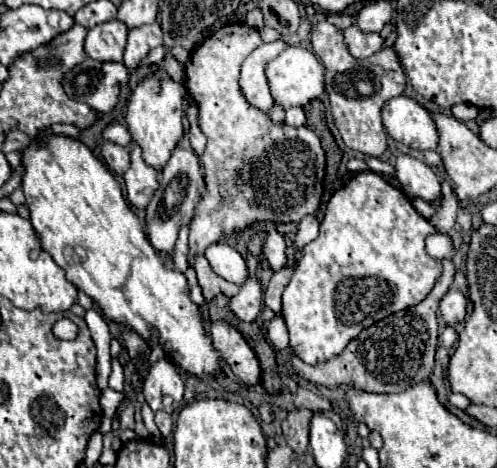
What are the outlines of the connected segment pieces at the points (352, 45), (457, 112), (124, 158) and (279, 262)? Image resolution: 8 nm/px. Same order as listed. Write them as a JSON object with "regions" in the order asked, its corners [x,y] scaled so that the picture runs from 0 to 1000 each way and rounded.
{"regions":[[[[708,51],[692,68],[692,81],[696,81],[696,98],[712,124],[740,124],[753,111],[761,111],[773,94],[765,73],[732,73],[716,51]]],[[[918,222],[905,231],[905,239],[922,252],[922,256],[950,256],[962,248],[962,231],[950,222]]],[[[205,303],[205,333],[213,342],[213,350],[221,355],[225,368],[233,372],[249,372],[254,359],[262,355],[262,316],[258,312],[241,312],[229,303]]],[[[555,491],[535,504],[531,551],[539,556],[539,564],[547,568],[547,577],[563,577],[579,560],[579,551],[575,551],[575,517],[571,517],[567,500],[559,500]]]]}

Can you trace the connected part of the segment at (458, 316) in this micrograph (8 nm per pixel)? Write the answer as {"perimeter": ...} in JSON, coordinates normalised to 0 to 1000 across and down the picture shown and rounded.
{"perimeter":[[[905,615],[897,632],[885,641],[885,671],[897,697],[922,697],[938,679],[938,637],[930,624]]]}

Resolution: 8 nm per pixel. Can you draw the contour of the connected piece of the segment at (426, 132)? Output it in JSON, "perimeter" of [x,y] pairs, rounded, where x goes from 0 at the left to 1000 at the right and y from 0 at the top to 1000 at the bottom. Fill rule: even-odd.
{"perimeter":[[[797,205],[781,214],[769,231],[769,256],[793,299],[841,321],[877,321],[881,278],[869,244],[833,209]]]}

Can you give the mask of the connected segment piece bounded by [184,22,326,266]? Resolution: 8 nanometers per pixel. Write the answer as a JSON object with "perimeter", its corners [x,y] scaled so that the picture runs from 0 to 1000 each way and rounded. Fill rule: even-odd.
{"perimeter":[[[495,47],[459,51],[419,77],[394,107],[382,111],[378,132],[370,137],[374,154],[374,192],[394,214],[402,248],[402,278],[414,286],[419,308],[402,333],[410,363],[410,410],[402,432],[390,444],[390,466],[382,474],[382,551],[378,564],[390,564],[390,543],[406,543],[414,526],[435,521],[459,504],[471,504],[495,491],[507,479],[579,479],[604,474],[616,457],[636,457],[648,427],[648,385],[656,376],[656,325],[644,308],[636,282],[620,269],[579,269],[575,261],[543,256],[539,239],[507,226],[479,179],[483,141],[491,124],[527,94],[515,60]]]}

